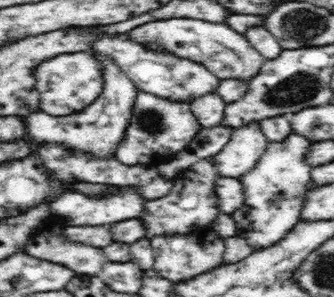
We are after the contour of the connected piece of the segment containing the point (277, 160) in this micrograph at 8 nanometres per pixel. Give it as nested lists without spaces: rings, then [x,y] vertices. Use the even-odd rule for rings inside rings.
[[[294,132],[284,141],[268,142],[256,165],[239,177],[245,200],[231,217],[237,229],[235,235],[244,238],[252,249],[264,249],[278,243],[300,221],[306,185],[311,181],[312,167],[305,162],[305,153],[311,143]]]

